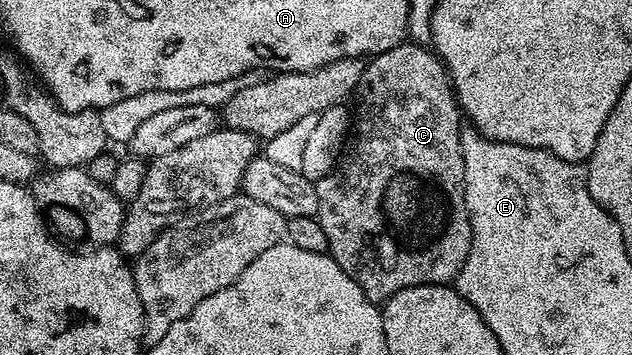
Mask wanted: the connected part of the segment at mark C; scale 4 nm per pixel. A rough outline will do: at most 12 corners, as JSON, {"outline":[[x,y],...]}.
{"outline":[[435,51],[365,63],[315,181],[373,302],[470,254],[462,113]]}

